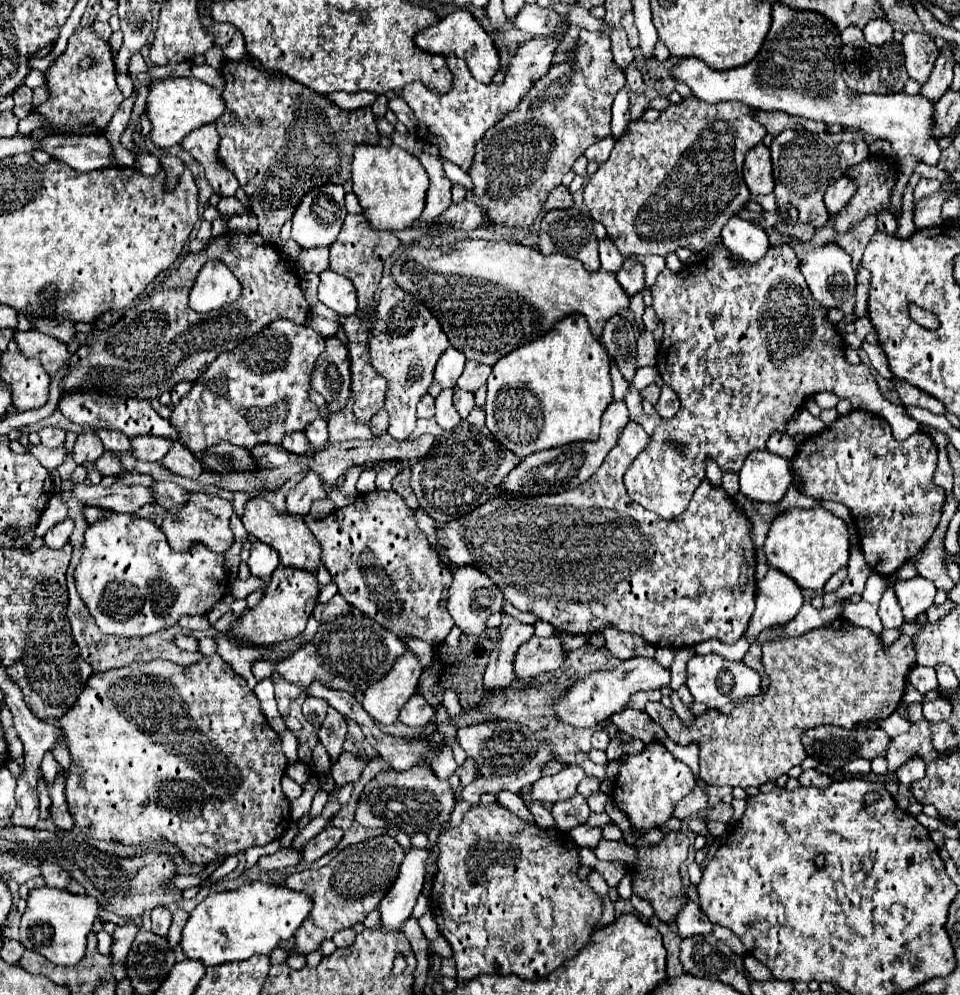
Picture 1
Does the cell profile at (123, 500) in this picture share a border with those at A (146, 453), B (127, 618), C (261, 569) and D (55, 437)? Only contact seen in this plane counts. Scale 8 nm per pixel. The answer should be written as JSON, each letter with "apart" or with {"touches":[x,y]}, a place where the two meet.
{"A":"apart","B":{"touches":[123,512]},"C":"apart","D":"apart"}

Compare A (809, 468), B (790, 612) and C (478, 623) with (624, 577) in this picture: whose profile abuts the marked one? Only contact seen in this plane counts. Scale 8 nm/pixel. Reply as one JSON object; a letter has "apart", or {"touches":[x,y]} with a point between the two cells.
{"A":"apart","B":{"touches":[754,607]},"C":{"touches":[484,574]}}

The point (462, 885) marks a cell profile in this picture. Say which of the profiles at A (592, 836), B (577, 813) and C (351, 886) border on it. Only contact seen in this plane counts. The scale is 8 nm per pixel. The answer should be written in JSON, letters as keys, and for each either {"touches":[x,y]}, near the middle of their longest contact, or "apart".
{"A":{"touches":[573,840]},"B":{"touches":[561,829]},"C":"apart"}

